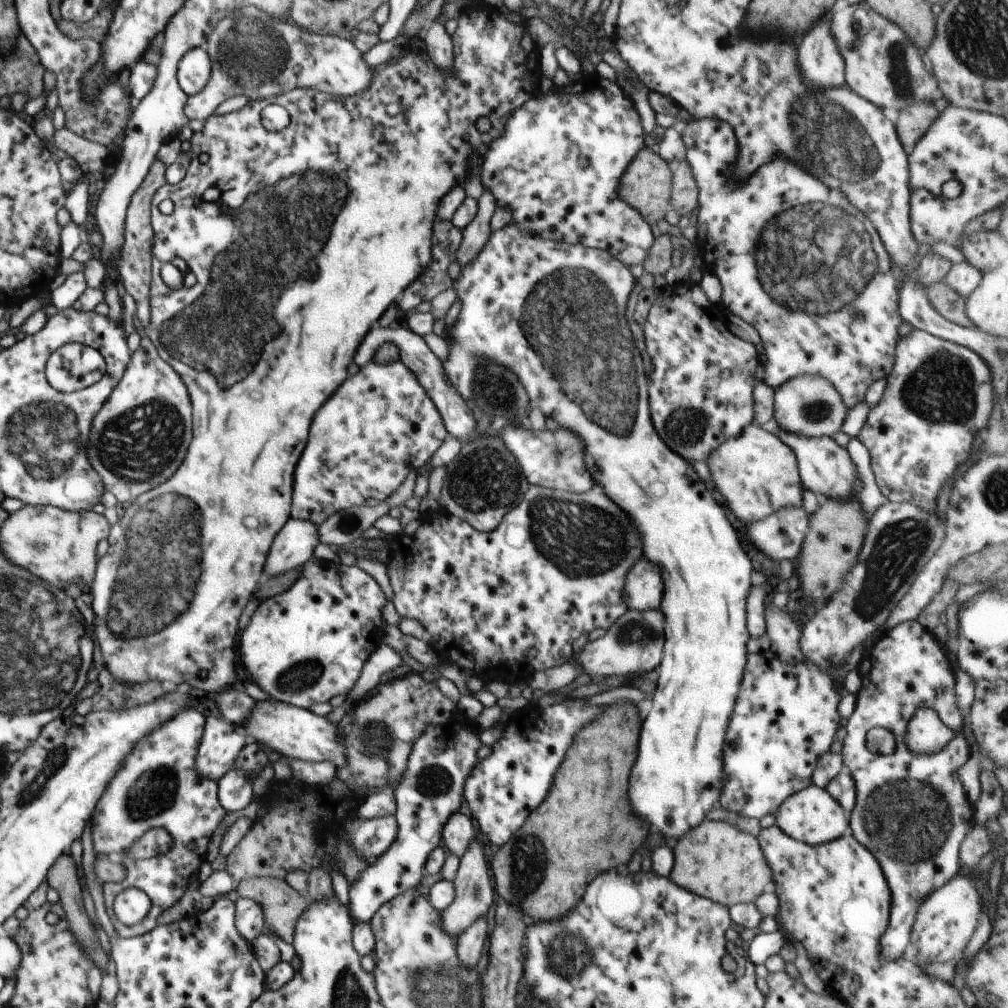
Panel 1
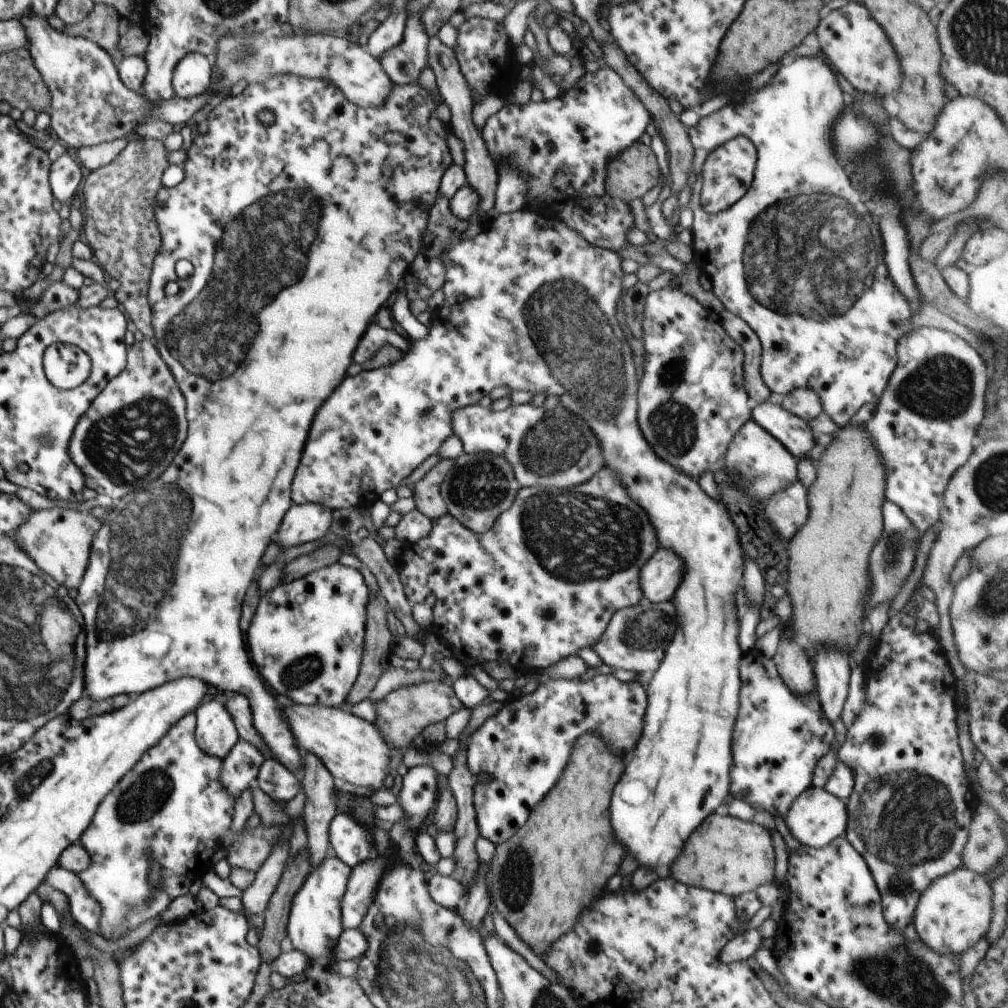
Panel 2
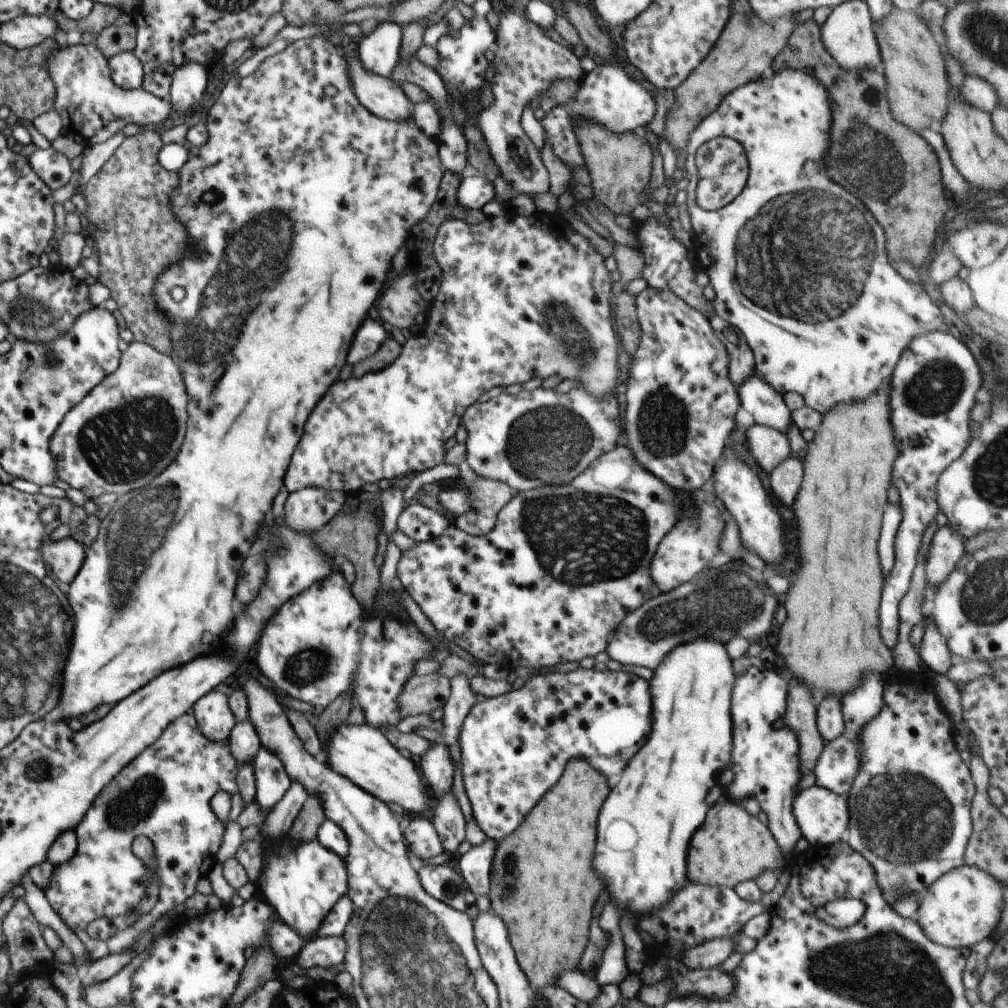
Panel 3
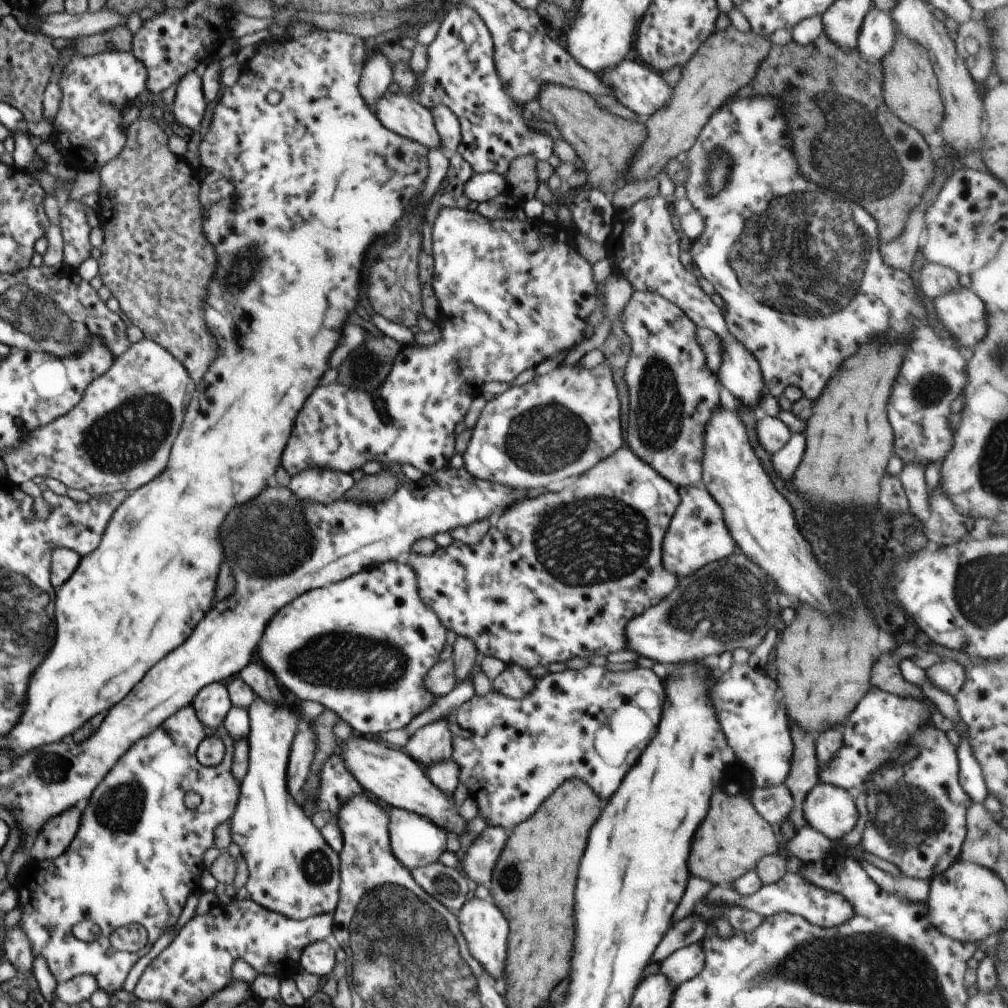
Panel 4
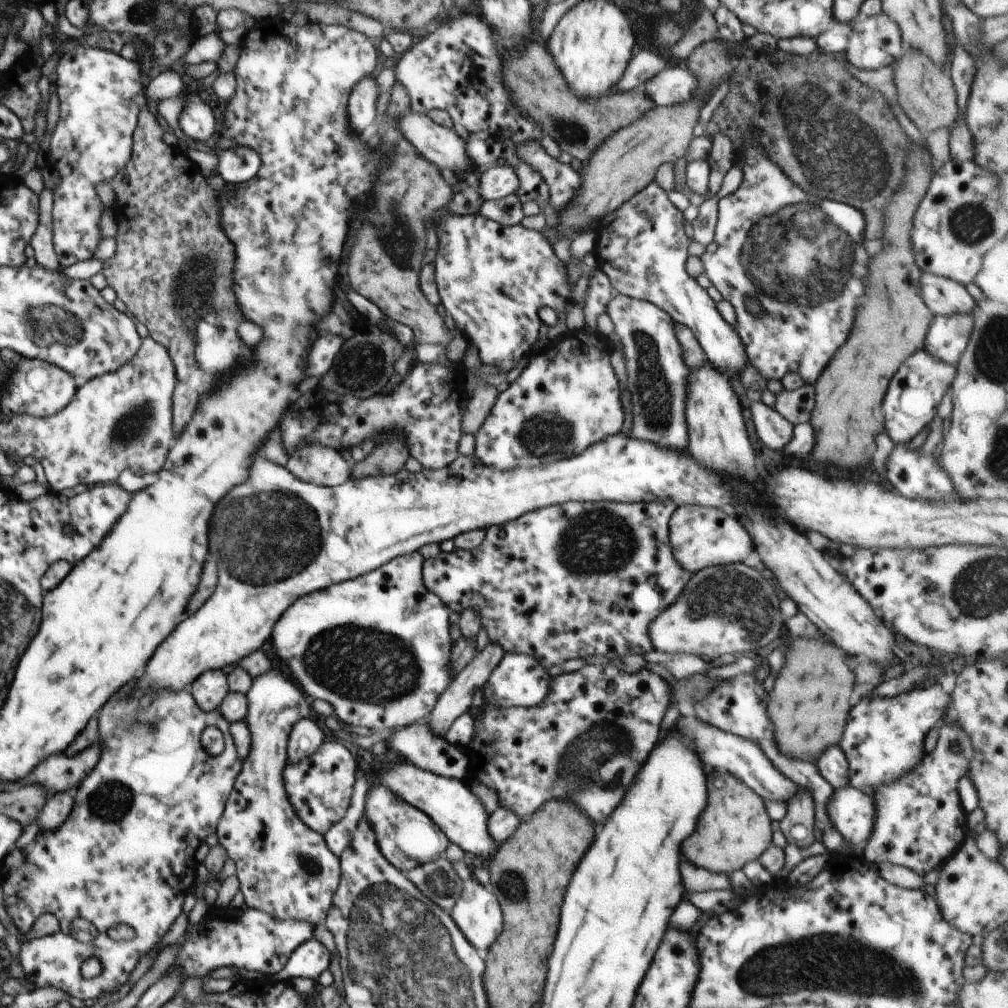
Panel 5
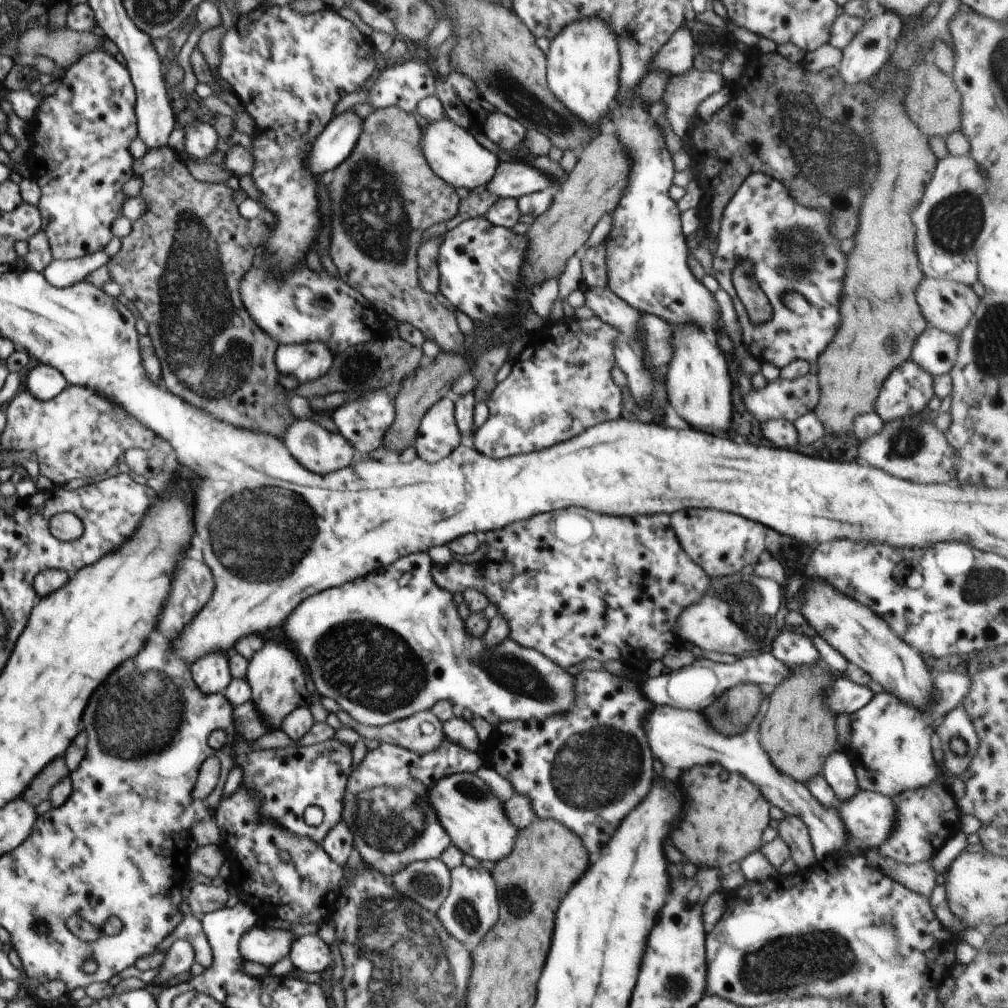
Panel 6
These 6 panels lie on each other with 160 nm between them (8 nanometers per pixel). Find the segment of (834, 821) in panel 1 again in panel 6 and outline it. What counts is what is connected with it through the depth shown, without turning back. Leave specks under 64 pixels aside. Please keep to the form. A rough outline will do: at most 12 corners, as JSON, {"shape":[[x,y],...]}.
{"shape":[[858,790],[835,806],[848,851],[879,848],[898,824],[898,806]]}

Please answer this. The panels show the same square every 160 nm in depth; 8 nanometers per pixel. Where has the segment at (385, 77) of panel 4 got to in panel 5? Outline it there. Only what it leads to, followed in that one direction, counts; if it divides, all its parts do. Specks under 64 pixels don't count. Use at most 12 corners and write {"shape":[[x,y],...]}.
{"shape":[[371,75],[354,85],[347,104],[353,133],[376,118],[379,88]]}

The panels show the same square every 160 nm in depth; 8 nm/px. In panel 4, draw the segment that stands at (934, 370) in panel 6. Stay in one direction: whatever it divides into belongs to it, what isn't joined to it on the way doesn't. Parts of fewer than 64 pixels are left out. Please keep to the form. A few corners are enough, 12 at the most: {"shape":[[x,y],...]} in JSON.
{"shape":[[958,287],[934,299],[960,348],[987,333],[985,304]]}

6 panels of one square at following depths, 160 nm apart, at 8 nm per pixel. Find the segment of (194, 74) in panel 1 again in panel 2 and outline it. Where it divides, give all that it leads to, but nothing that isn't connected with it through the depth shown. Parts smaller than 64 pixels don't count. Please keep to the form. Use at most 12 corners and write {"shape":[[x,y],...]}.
{"shape":[[204,53],[178,62],[171,80],[175,96],[202,94],[213,80]]}

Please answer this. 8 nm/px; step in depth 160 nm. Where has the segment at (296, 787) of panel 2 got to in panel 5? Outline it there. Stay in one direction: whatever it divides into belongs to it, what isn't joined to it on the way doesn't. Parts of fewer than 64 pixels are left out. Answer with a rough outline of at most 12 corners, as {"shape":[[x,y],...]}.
{"shape":[[253,680],[251,749],[216,834],[248,907],[324,923],[341,879],[283,781],[312,707]]}

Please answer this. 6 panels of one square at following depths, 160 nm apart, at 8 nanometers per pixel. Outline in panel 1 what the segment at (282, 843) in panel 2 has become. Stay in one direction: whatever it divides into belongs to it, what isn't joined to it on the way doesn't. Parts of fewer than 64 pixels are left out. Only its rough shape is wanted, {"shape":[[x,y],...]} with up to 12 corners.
{"shape":[[235,897],[235,925],[247,941],[265,931],[263,907]]}

